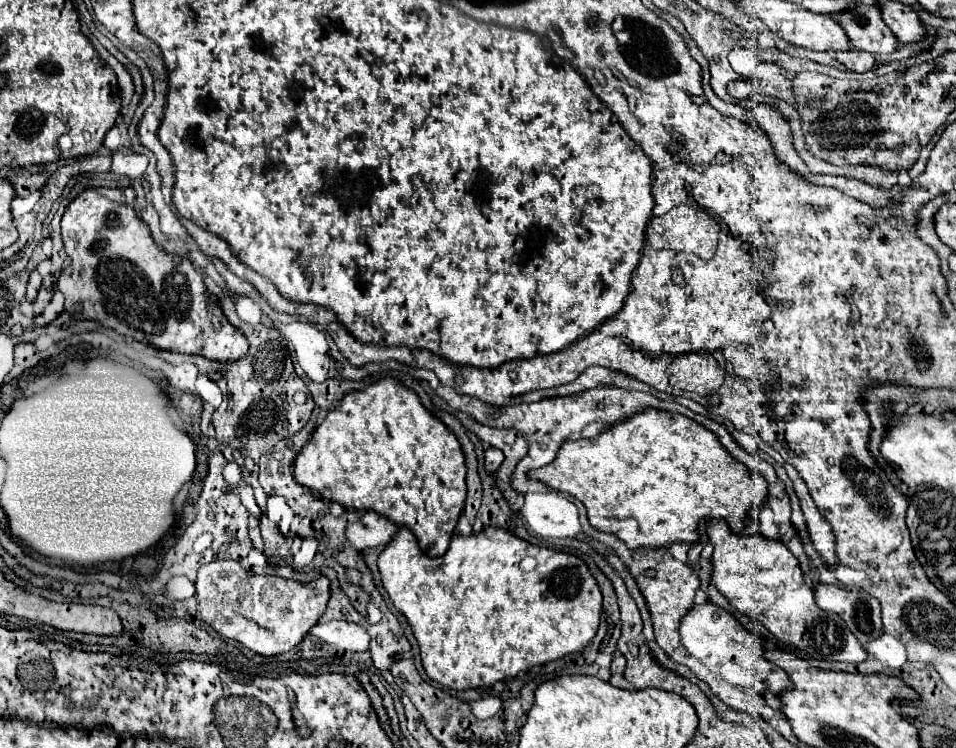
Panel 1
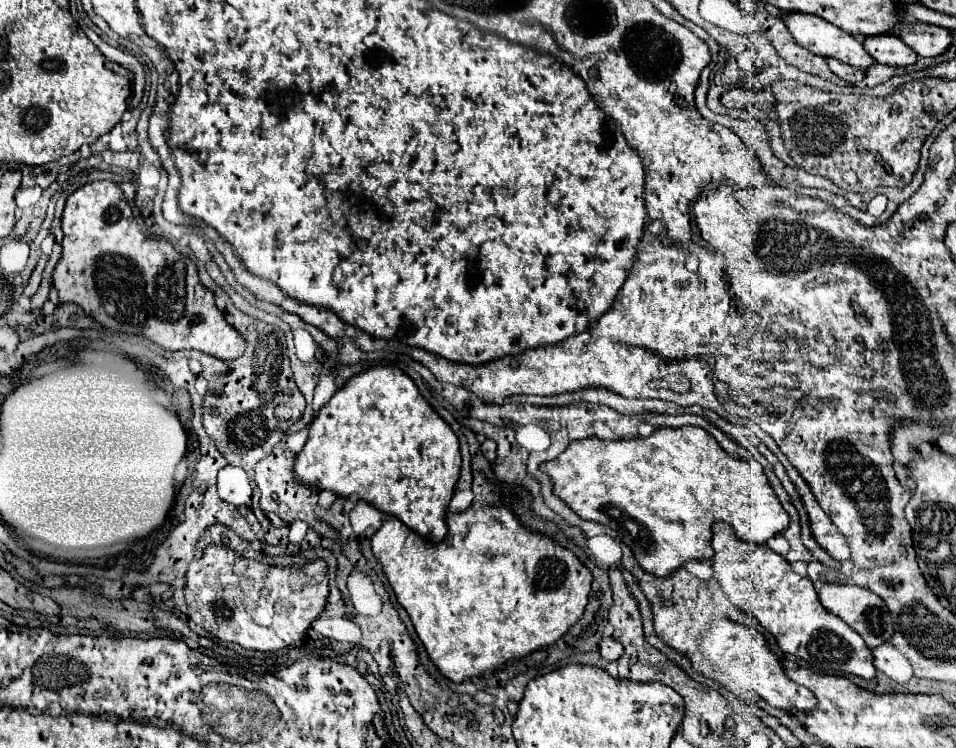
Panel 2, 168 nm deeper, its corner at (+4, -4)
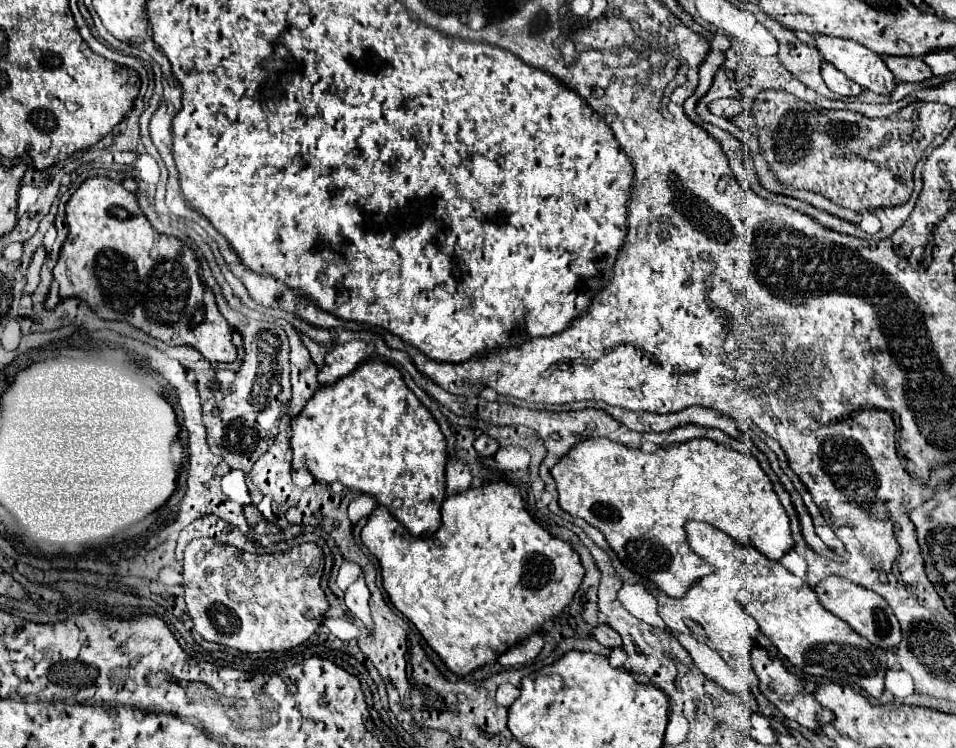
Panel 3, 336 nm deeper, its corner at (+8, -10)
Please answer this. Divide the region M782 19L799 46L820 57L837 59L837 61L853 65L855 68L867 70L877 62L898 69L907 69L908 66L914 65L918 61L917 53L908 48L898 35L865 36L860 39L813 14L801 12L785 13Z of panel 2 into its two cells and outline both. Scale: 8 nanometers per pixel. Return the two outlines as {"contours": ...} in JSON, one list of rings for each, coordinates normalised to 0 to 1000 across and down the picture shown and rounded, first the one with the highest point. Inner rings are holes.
{"contours":[[[[838,16],[821,17],[818,25],[826,47],[834,55],[833,57],[848,68],[848,71],[854,71],[861,78],[876,79],[880,84],[886,84],[886,87],[892,87],[892,90],[903,94],[907,94],[915,86],[914,79],[903,64],[900,51],[890,48],[889,44],[884,44],[882,40],[874,37],[873,33],[870,33],[870,31],[866,31],[850,19]]],[[[939,47],[905,48],[901,51],[903,64],[915,83],[949,92],[960,82],[960,74],[950,64]]]]}

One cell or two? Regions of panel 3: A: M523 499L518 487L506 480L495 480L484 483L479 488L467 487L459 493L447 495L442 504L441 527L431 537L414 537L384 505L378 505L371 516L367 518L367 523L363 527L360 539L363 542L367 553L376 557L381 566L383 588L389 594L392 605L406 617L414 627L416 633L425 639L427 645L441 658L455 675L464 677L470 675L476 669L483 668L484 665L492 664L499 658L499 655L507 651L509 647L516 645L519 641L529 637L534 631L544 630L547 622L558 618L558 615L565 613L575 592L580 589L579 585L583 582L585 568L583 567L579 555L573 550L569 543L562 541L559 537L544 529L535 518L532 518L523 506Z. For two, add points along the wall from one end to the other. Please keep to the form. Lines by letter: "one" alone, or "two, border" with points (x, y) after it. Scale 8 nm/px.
A: one

